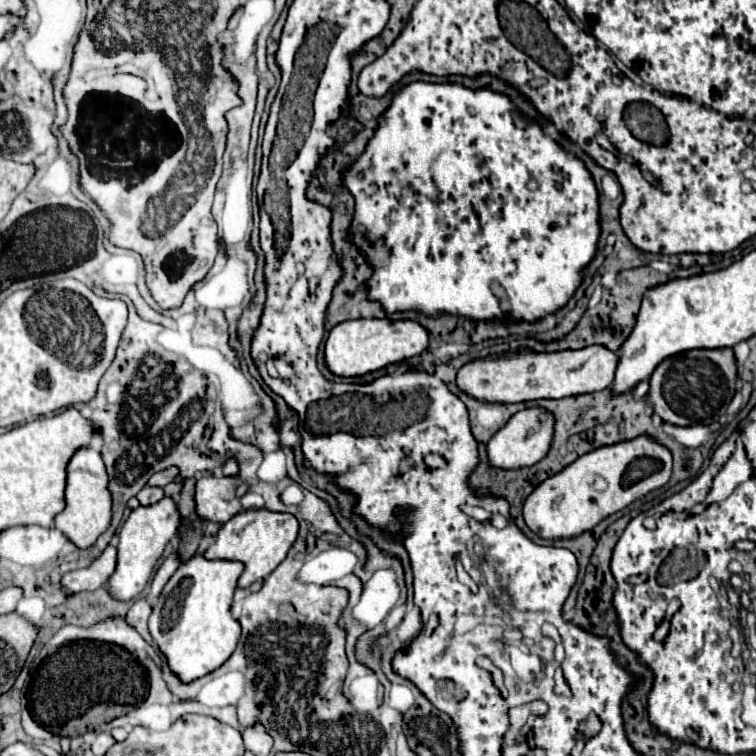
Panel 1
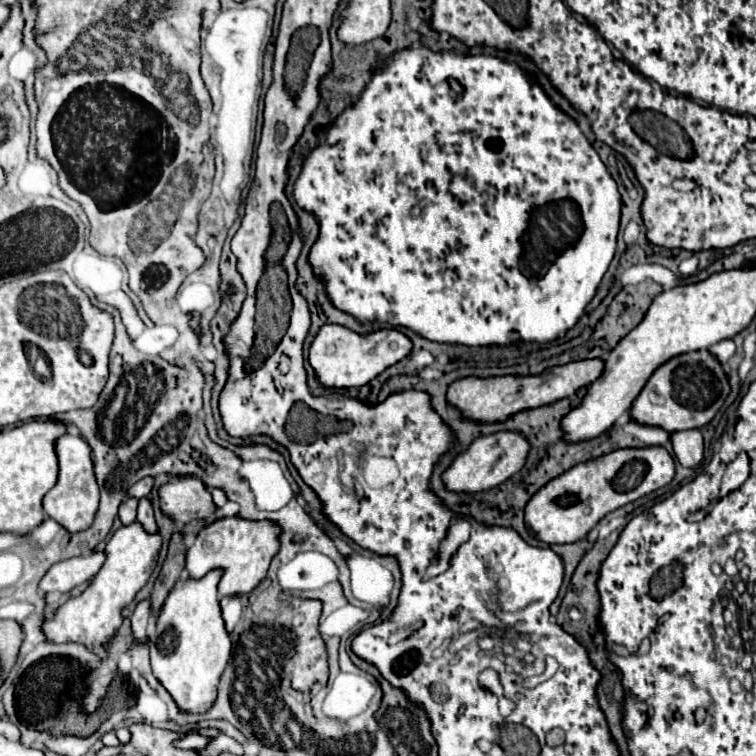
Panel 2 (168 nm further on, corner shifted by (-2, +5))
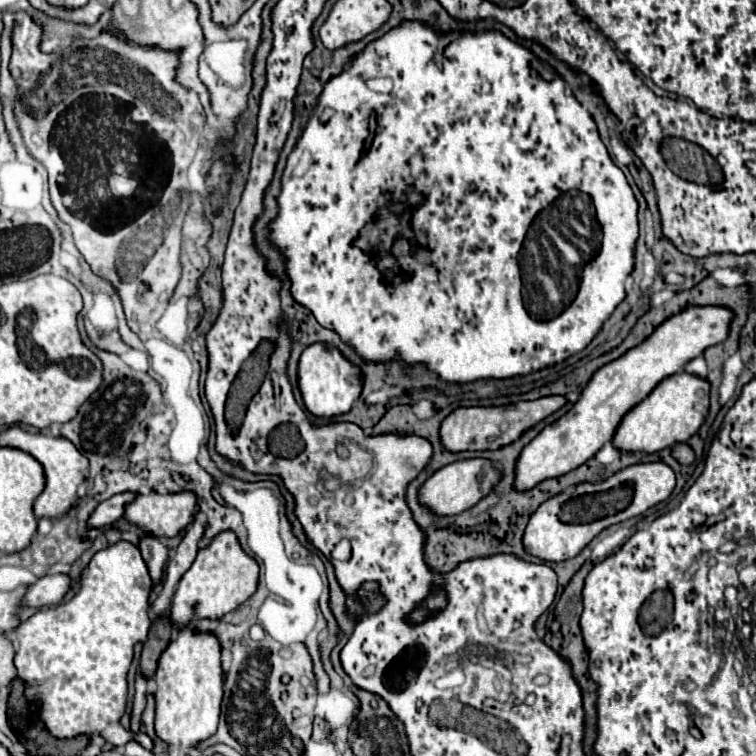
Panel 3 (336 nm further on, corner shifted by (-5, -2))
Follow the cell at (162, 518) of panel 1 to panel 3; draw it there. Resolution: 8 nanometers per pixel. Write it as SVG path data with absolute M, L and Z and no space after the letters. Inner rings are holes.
M118 541L98 551L90 559L90 563L82 571L78 593L74 593L66 603L60 603L58 607L36 611L30 619L22 621L14 629L20 643L14 665L18 669L18 677L24 681L24 697L30 703L30 711L56 739L72 739L78 735L92 736L94 732L102 735L118 749L124 747L128 741L138 741L145 749L152 750L152 739L146 733L126 731L120 725L120 717L126 711L126 675L134 657L134 645L144 643L150 629L150 589L152 581L138 547L128 541Z

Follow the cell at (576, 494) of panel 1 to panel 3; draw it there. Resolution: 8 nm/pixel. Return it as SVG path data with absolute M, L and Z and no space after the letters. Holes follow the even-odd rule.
M642 463L642 465L632 465L628 469L622 469L618 473L614 473L612 477L608 477L606 481L600 481L600 483L580 483L560 495L554 495L552 499L544 501L530 517L528 521L528 527L524 531L524 549L528 551L528 555L532 557L538 557L542 561L550 561L550 563L560 563L560 561L566 561L570 557L576 557L600 531L604 531L606 527L610 525L616 525L616 523L622 523L630 517L636 517L640 513L644 513L646 509L650 509L652 505L664 501L670 497L670 493L674 491L674 485L676 485L676 477L674 477L674 471L666 465L666 463ZM584 497L590 499L590 503L578 503L578 501L584 501Z

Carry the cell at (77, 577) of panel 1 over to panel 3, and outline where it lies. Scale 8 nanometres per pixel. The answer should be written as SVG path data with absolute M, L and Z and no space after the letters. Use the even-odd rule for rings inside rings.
M46 575L36 579L24 593L22 605L28 607L44 607L44 605L56 605L68 593L70 589L70 579L68 575Z

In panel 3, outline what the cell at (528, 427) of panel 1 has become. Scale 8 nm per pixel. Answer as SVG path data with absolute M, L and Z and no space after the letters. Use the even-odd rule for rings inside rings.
M464 459L464 461L456 461L450 463L448 467L442 467L440 471L432 473L418 491L418 499L420 505L428 507L428 511L432 511L434 515L458 515L470 507L474 507L482 497L486 497L492 487L498 483L500 479L500 471L496 471L496 467L488 461L488 459Z

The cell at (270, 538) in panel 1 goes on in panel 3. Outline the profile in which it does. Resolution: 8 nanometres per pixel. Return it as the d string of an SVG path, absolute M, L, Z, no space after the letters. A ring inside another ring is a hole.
M222 531L210 541L210 547L198 551L192 567L182 575L168 611L168 619L174 629L184 629L198 619L220 619L238 605L242 605L258 583L258 563L246 555L232 531Z

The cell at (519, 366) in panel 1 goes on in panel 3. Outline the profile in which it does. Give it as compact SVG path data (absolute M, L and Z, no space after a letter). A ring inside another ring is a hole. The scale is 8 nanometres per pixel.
M552 395L536 401L520 401L508 407L460 407L450 413L440 425L440 441L446 451L492 451L516 441L524 431L532 429L536 423L558 411L566 403L564 397Z

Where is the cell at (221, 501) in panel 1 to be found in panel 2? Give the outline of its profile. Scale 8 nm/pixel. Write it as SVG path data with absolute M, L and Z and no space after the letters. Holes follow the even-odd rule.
M181 476L161 486L161 510L175 522L187 524L191 520L205 520L215 514L217 506L209 488L197 476Z

